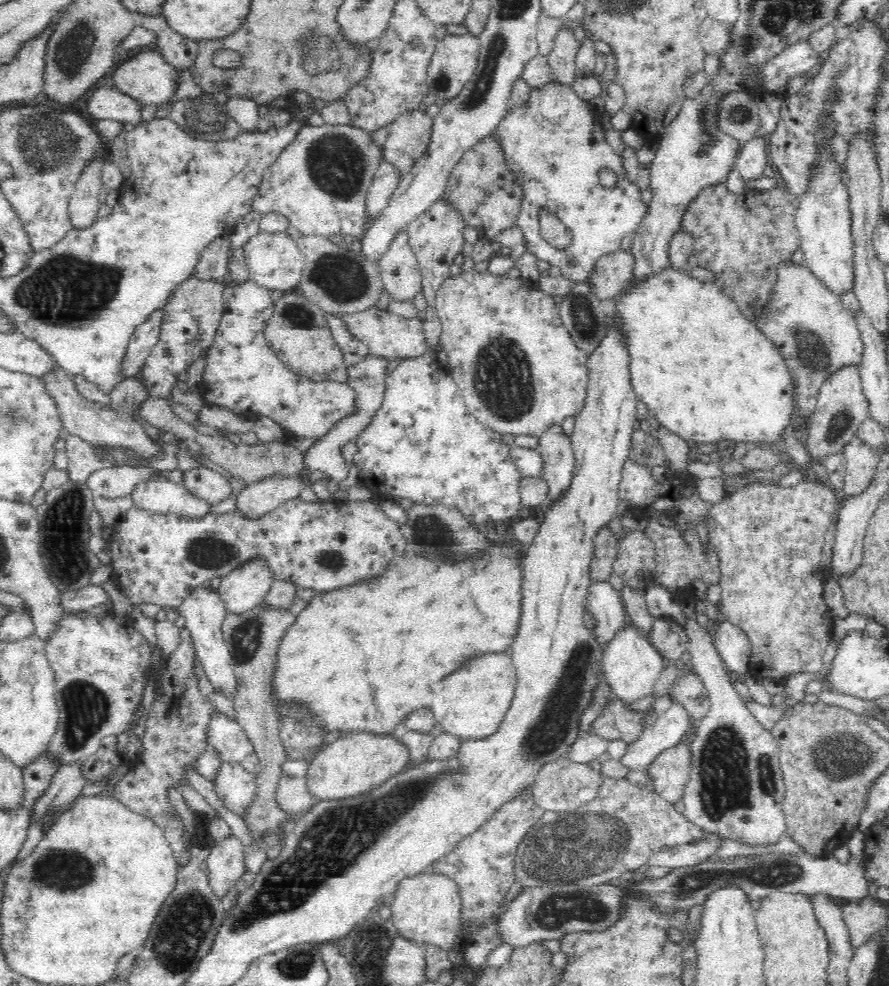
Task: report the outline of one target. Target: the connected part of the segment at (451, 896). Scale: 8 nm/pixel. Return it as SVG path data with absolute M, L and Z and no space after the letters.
M426 870L400 882L394 896L391 897L390 921L402 939L422 947L432 944L448 951L455 946L460 934L459 902L458 887L453 880Z

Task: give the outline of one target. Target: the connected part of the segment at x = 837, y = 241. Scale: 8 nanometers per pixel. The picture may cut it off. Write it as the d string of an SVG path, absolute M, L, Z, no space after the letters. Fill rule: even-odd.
M824 155L820 167L812 170L812 181L806 194L800 196L794 221L804 254L802 264L819 282L836 296L852 291L855 274L854 247L851 237L850 209L844 174Z

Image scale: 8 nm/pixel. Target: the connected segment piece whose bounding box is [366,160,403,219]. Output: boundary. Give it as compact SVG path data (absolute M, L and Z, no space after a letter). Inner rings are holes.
M383 160L373 176L372 186L367 194L367 211L371 219L377 217L388 206L403 173L400 169L386 160Z

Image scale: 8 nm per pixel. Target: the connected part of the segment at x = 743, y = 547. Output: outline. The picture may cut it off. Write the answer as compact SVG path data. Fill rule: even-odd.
M802 480L790 487L747 483L736 494L726 494L714 504L706 518L708 538L716 547L720 560L722 595L717 606L719 614L750 637L752 670L760 679L782 680L802 673L816 675L823 668L822 656L833 637L832 616L822 596L824 577L819 570L824 535L838 510L835 489L835 485L825 486L818 480Z

